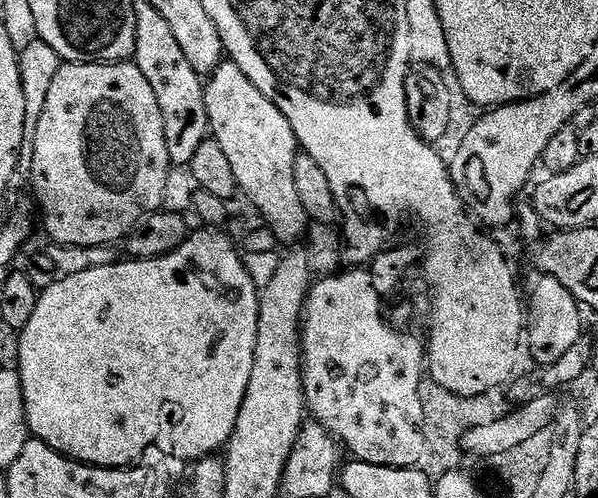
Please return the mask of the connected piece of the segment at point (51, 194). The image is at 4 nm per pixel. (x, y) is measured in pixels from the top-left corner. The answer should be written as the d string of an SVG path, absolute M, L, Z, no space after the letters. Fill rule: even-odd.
M63 63L61 65L49 89L49 99L45 100L45 111L41 111L41 119L37 123L37 135L33 139L33 167L29 174L31 185L35 188L35 197L39 200L39 209L43 212L43 229L55 240L56 246L68 245L78 249L88 249L98 245L111 247L122 242L130 229L142 217L163 209L165 179L170 175L172 168L169 147L165 147L165 123L161 123L161 107L157 107L157 95L153 95L153 87L149 87L149 79L141 75L141 71L134 63L100 63L98 65Z

